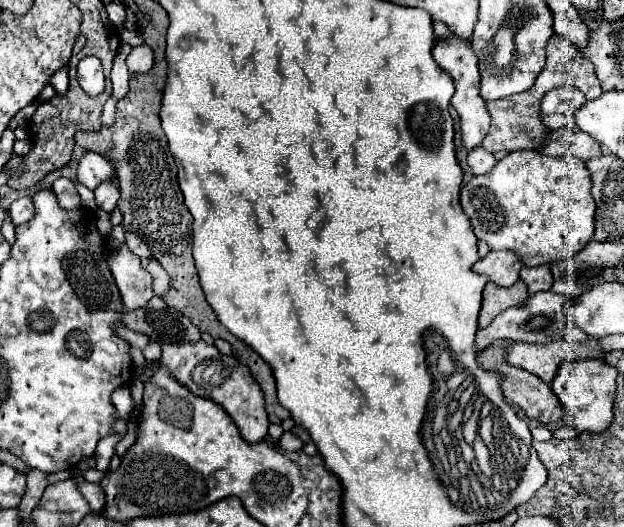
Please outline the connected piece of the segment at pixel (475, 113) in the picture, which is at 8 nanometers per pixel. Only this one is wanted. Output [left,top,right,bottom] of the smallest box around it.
[434,39,490,151]

